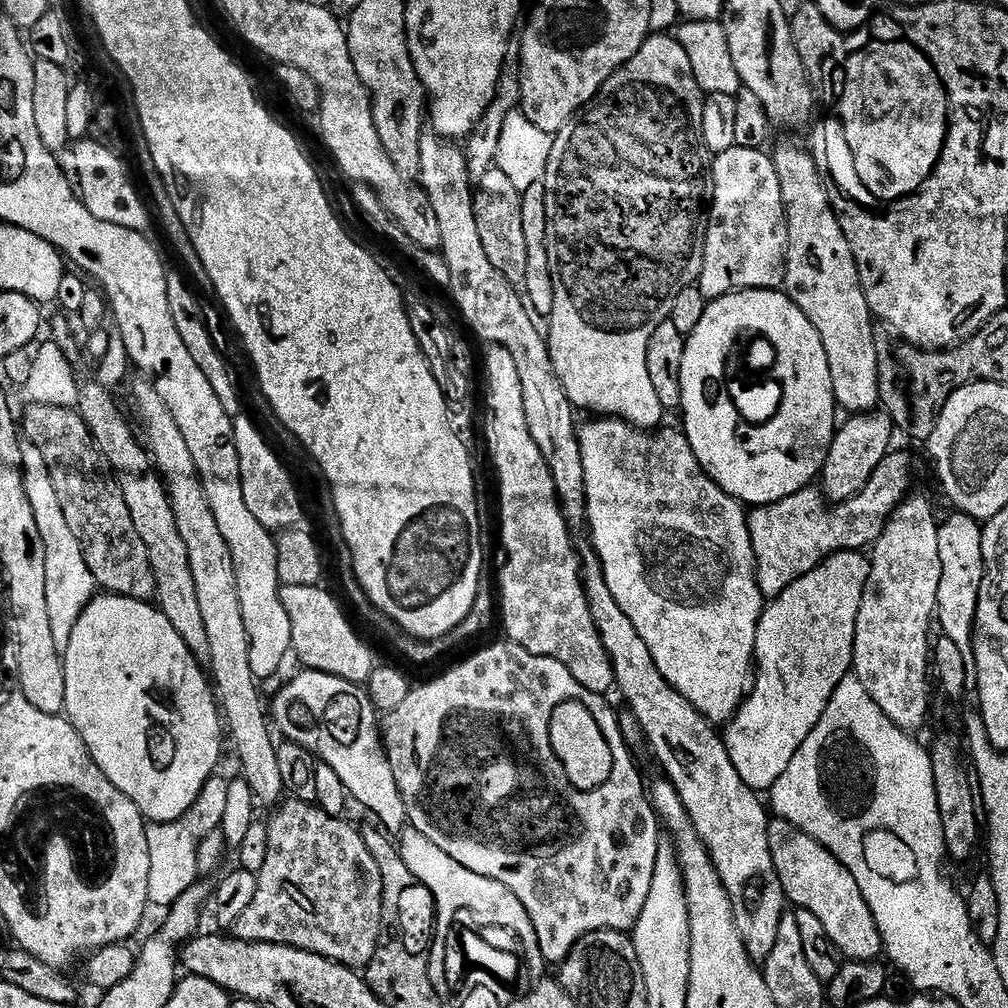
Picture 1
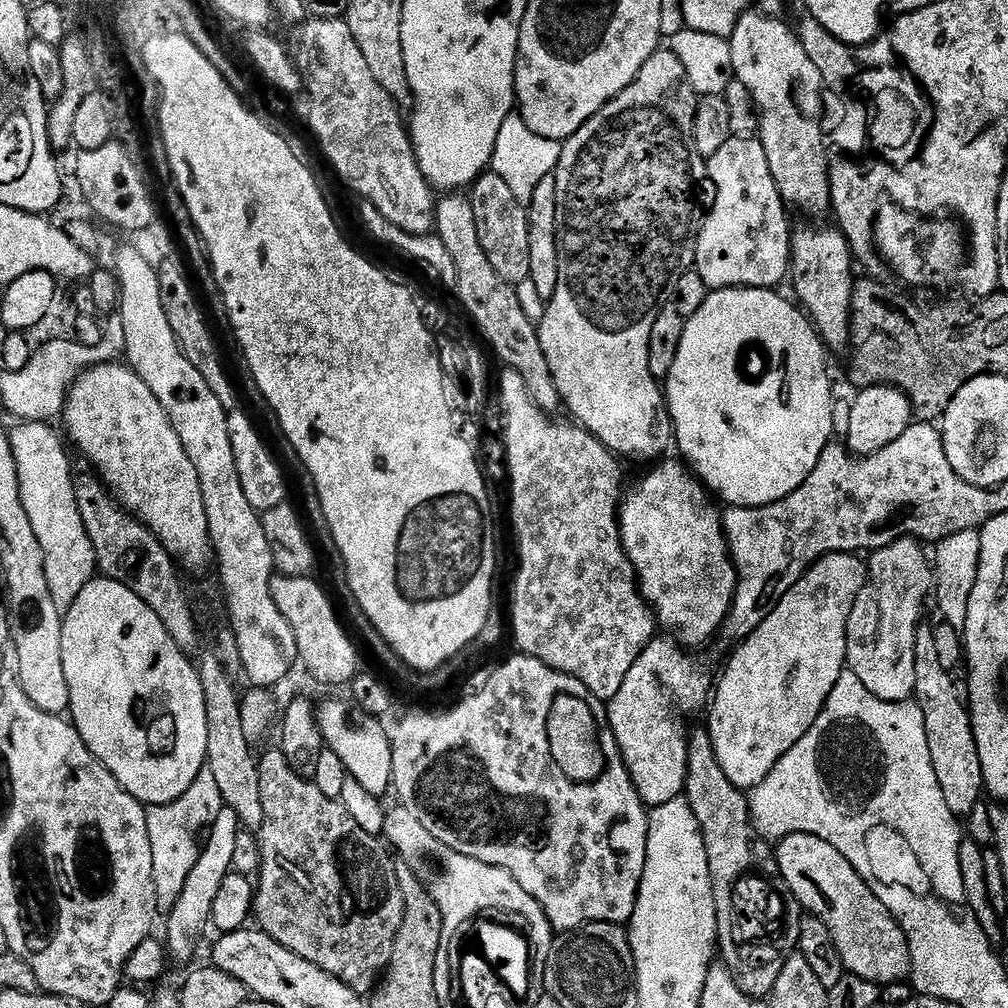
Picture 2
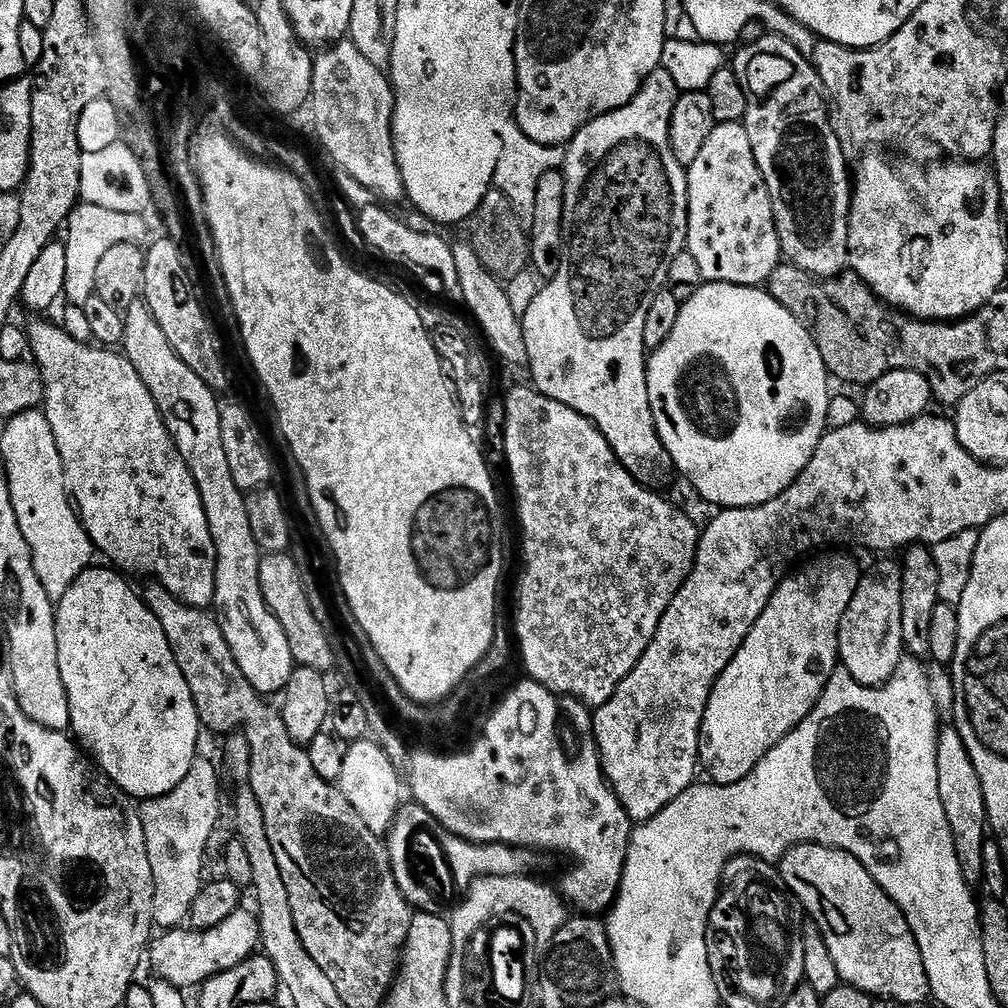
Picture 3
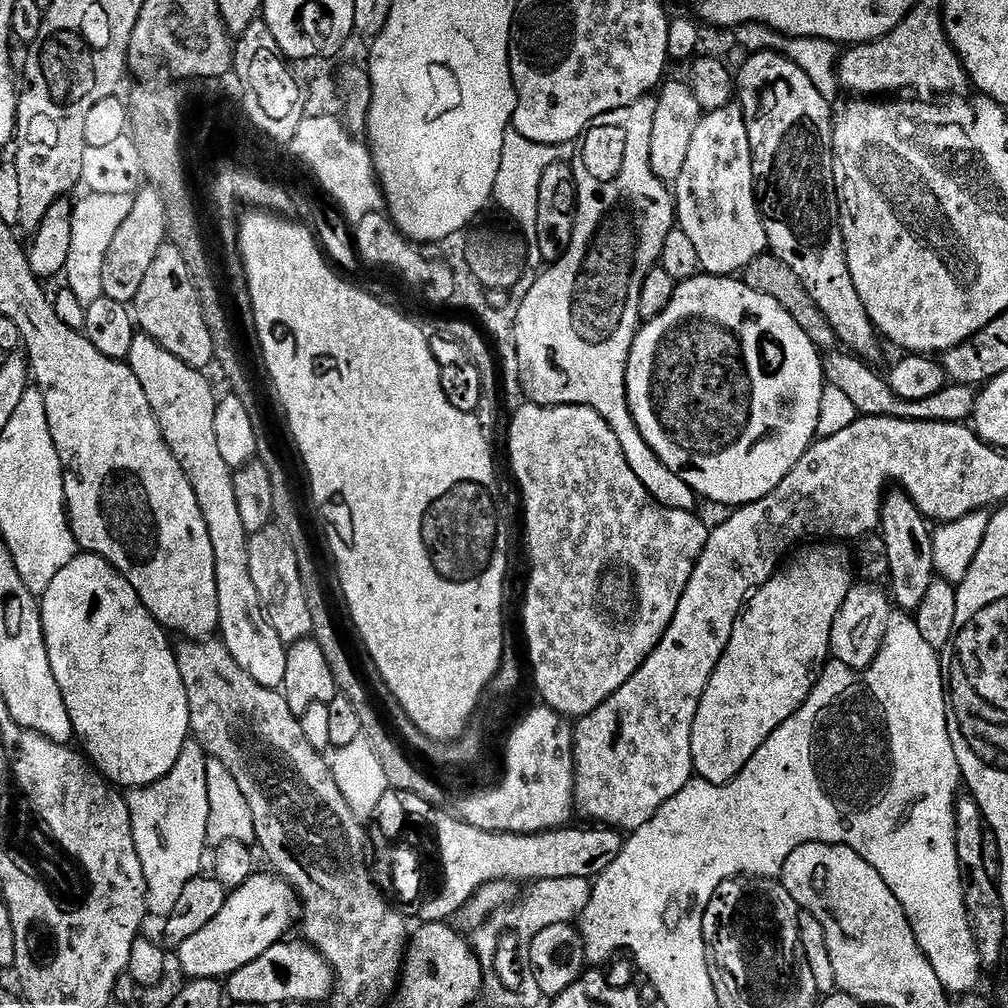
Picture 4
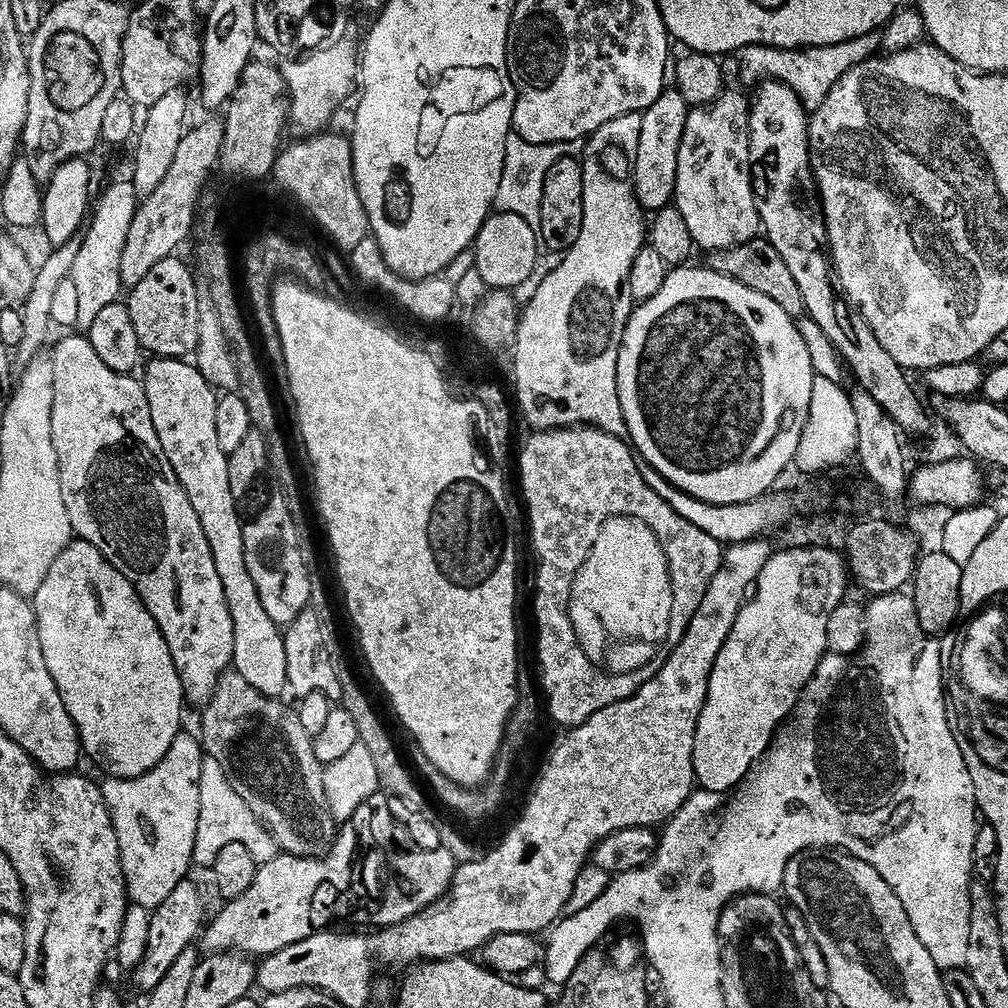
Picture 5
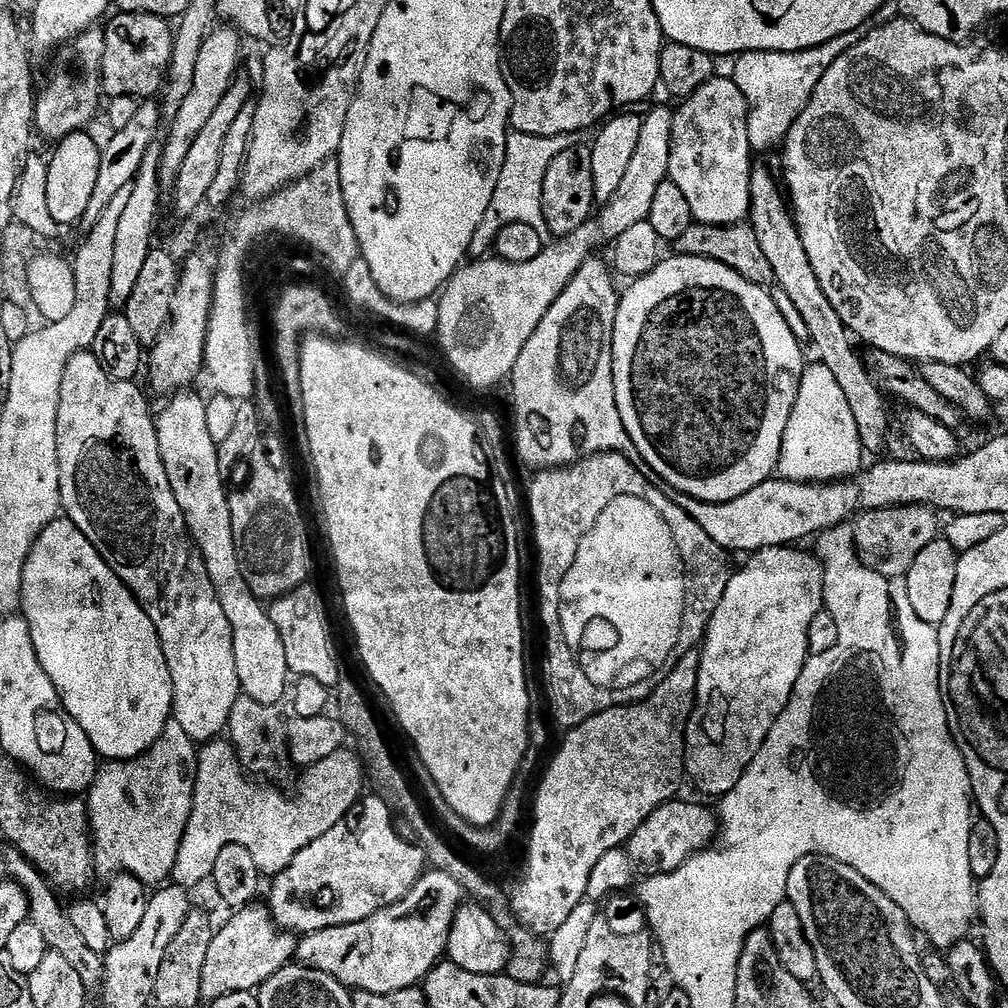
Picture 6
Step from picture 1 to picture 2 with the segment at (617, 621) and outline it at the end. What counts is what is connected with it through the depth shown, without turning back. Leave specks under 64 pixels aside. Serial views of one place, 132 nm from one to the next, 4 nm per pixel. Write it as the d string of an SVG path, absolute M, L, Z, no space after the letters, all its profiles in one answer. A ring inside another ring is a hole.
M693 731L688 738L688 777L684 783L683 795L688 801L690 810L698 818L700 833L706 846L706 862L710 866L710 882L712 883L712 902L716 906L716 939L718 956L723 967L728 969L734 982L742 991L753 998L771 997L774 986L778 982L778 974L782 974L782 966L786 958L797 951L800 942L800 922L802 909L794 898L790 886L780 876L780 868L776 864L776 853L773 845L756 833L752 825L752 815L748 809L747 795L735 788L722 774L722 766L718 766L718 758L712 749L712 739L707 731Z

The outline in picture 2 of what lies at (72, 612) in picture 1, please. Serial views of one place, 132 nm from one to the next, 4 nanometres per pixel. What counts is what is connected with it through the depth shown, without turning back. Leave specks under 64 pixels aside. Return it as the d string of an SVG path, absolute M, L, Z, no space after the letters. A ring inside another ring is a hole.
M28 424L11 433L14 462L18 466L18 486L26 518L38 534L38 542L44 555L46 582L50 586L50 598L61 614L70 610L74 598L82 594L82 586L94 579L98 569L94 546L86 534L86 526L75 501L74 471L64 450L61 433L44 424Z

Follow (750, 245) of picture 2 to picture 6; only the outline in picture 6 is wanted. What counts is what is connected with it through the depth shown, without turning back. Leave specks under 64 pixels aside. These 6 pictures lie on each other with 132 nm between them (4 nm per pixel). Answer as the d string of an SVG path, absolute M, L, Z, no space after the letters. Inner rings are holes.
M707 80L672 113L668 179L682 190L698 224L740 224L748 214L748 177L754 153L748 144L748 103L736 81Z

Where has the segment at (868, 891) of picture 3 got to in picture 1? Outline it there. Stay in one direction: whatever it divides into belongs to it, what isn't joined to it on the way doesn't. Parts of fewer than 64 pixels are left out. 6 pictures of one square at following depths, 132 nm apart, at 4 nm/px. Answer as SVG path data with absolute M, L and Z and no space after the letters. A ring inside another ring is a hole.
M769 819L768 837L787 903L810 910L826 926L826 934L834 938L834 946L849 961L875 961L884 952L884 939L866 898L862 898L858 882L854 882L854 874L830 850L788 820Z

